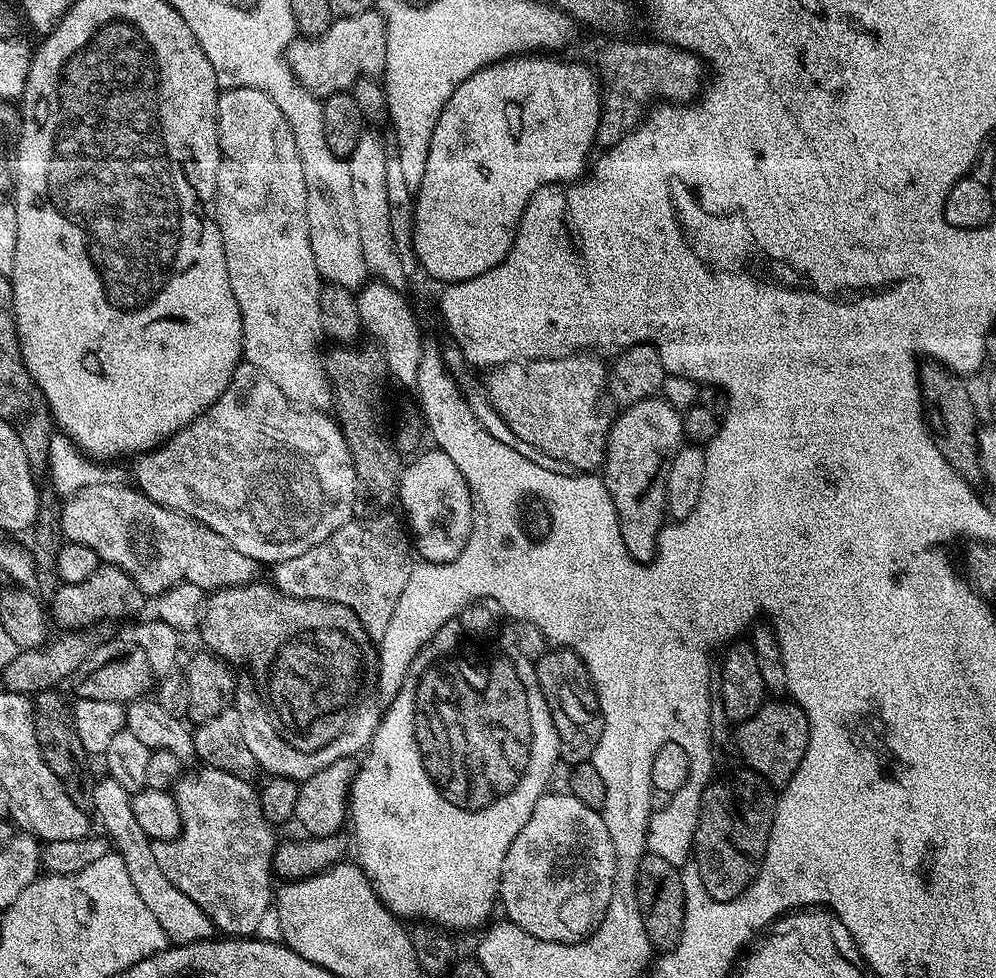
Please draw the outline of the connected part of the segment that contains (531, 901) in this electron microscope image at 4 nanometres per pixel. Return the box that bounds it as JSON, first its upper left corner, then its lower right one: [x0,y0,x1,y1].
[499,794,616,946]

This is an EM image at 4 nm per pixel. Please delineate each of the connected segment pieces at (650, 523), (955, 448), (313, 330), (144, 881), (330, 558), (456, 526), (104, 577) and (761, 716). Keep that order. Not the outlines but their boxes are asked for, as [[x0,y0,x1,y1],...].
[[602,398,684,561],[918,362,980,482],[216,88,334,410],[90,778,214,946],[301,513,414,640],[398,450,472,564],[50,562,146,630],[735,698,808,790]]

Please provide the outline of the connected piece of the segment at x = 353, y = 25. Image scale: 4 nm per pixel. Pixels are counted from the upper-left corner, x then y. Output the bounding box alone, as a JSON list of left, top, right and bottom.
[286,11,388,98]

